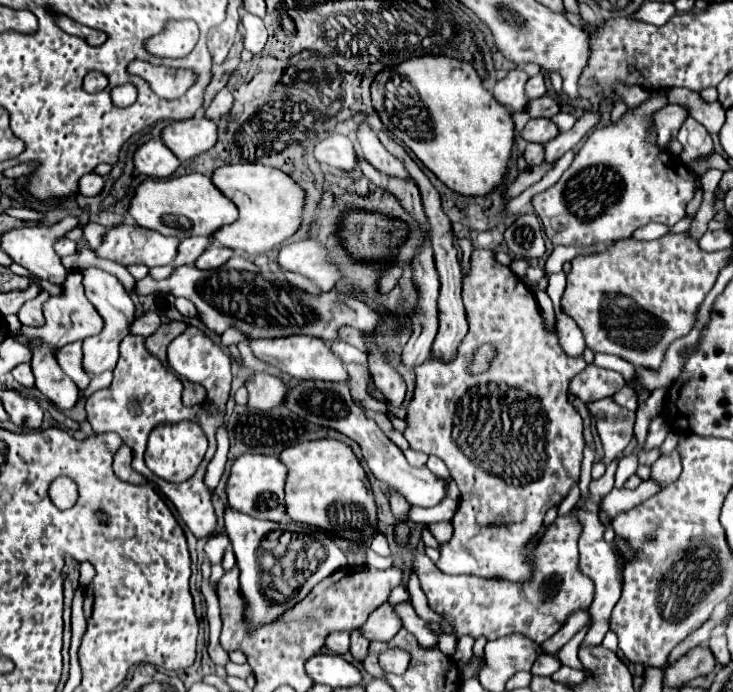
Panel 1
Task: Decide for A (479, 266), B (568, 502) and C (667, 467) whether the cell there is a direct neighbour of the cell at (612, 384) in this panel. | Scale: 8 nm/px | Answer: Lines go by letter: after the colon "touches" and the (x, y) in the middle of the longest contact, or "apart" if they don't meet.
A: touches (573, 377)
B: apart
C: apart

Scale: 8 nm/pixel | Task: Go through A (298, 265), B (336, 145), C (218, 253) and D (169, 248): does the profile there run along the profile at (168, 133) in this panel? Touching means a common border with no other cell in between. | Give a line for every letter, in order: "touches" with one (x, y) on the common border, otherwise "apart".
A: apart
B: apart
C: apart
D: apart

